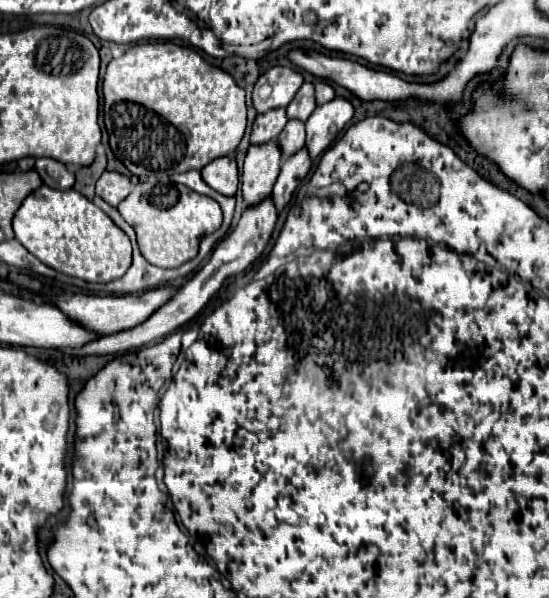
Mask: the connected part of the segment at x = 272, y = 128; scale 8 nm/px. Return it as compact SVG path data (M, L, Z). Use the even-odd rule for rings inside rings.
M276 109L276 111L268 111L264 115L256 115L250 141L254 145L260 145L260 143L276 139L280 135L280 131L284 129L286 121L288 121L288 117L286 117L284 109Z

